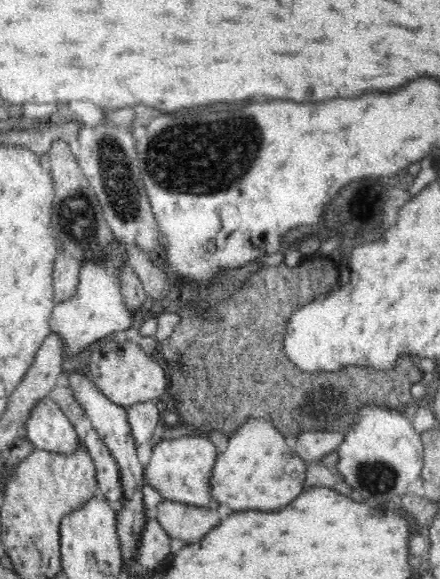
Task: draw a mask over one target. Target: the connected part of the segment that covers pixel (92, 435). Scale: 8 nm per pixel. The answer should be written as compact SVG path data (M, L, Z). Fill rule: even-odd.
M95 428L87 432L83 444L93 457L98 494L108 502L123 502L119 466Z

